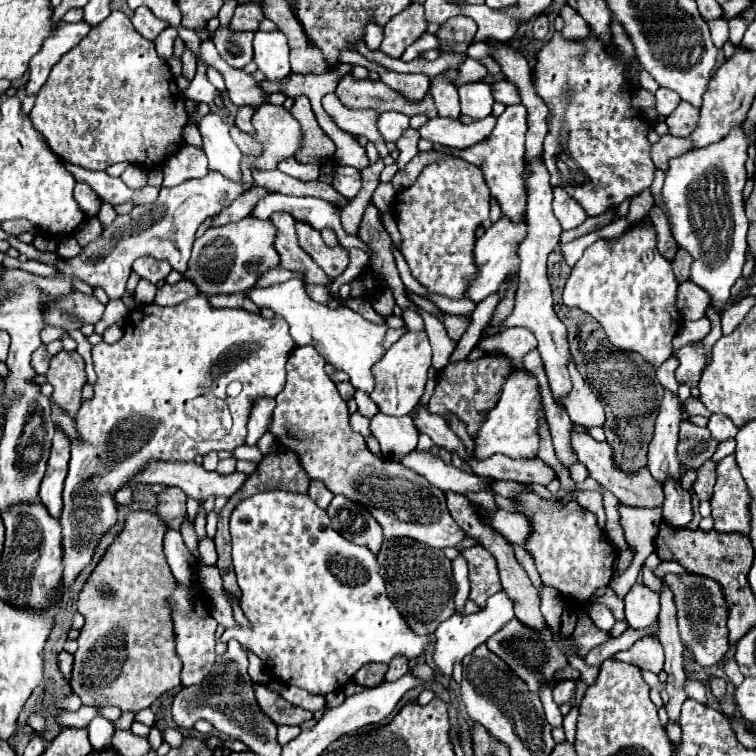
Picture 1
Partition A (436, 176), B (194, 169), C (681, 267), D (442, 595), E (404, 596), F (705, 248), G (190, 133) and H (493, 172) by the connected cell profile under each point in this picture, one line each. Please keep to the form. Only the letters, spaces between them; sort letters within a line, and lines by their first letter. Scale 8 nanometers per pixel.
A
B
C
D E
F
G
H

